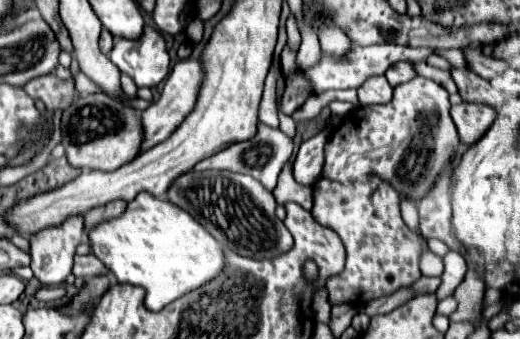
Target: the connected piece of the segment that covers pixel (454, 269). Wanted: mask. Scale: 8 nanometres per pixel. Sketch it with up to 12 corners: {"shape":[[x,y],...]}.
{"shape":[[451,251],[445,263],[443,283],[435,291],[437,301],[453,295],[467,275],[463,255]]}

